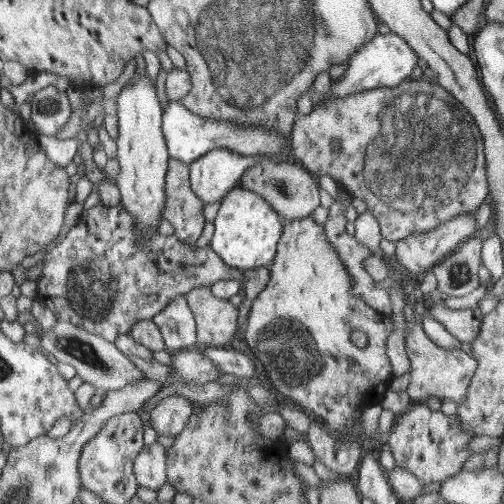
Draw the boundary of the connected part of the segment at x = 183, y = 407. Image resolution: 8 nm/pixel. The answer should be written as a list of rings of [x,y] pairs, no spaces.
[[[174,394],[150,410],[150,422],[158,435],[177,436],[184,430],[194,412],[192,403],[184,396]]]

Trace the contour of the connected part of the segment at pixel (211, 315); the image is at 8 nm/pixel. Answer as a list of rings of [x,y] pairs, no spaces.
[[[196,287],[185,297],[196,321],[197,347],[229,347],[238,324],[236,305],[212,295],[210,287]]]

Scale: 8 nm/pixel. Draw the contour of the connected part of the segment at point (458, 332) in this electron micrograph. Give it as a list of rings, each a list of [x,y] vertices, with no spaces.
[[[437,301],[431,309],[431,315],[445,326],[445,329],[454,335],[460,342],[472,342],[480,331],[480,323],[484,314],[479,308],[466,306],[454,310]]]

